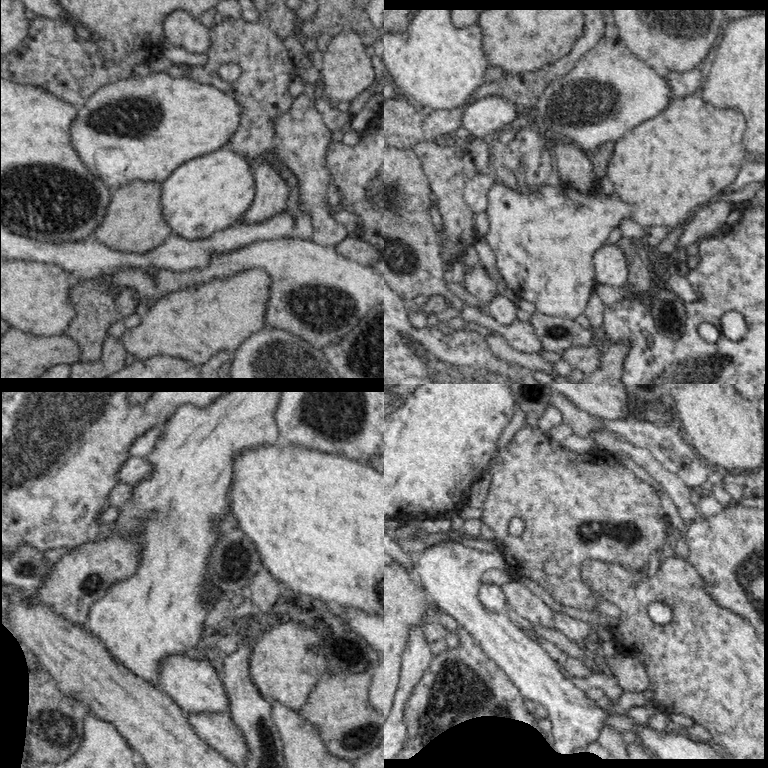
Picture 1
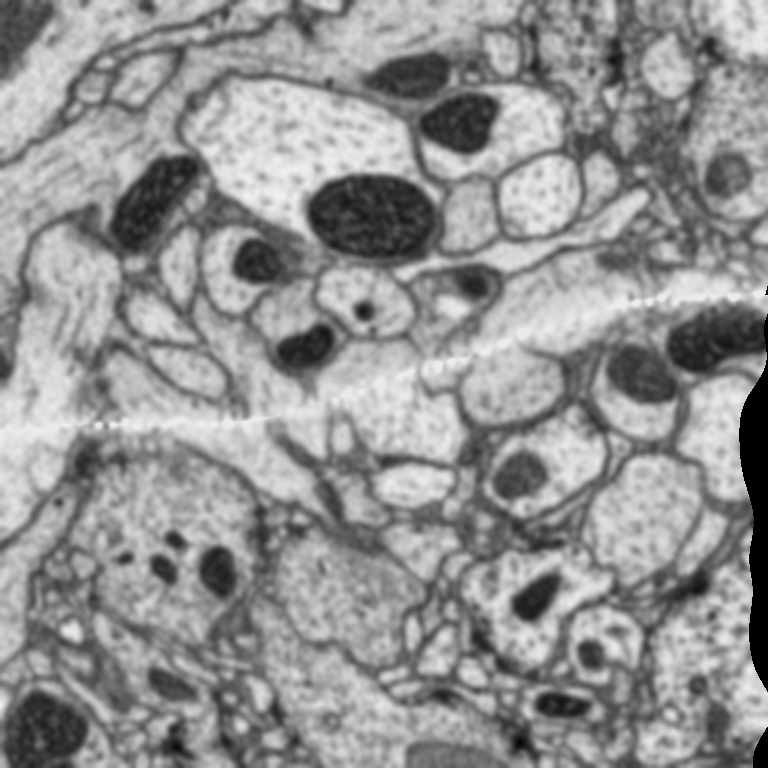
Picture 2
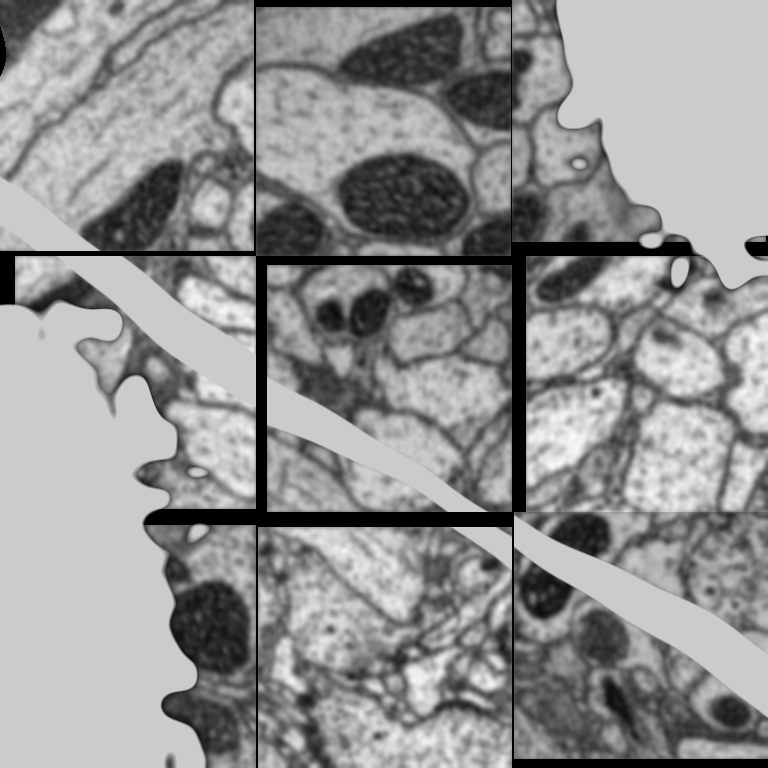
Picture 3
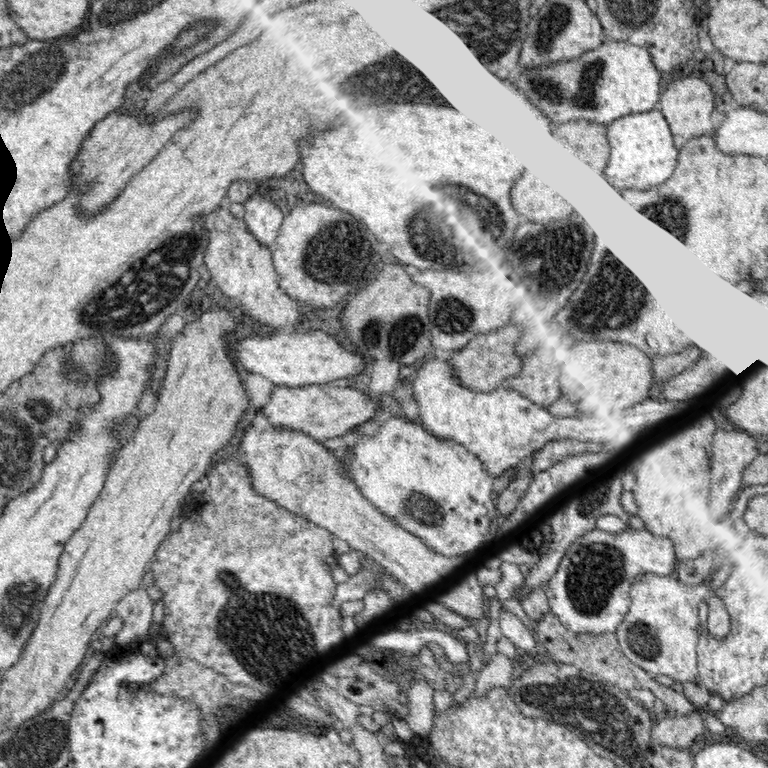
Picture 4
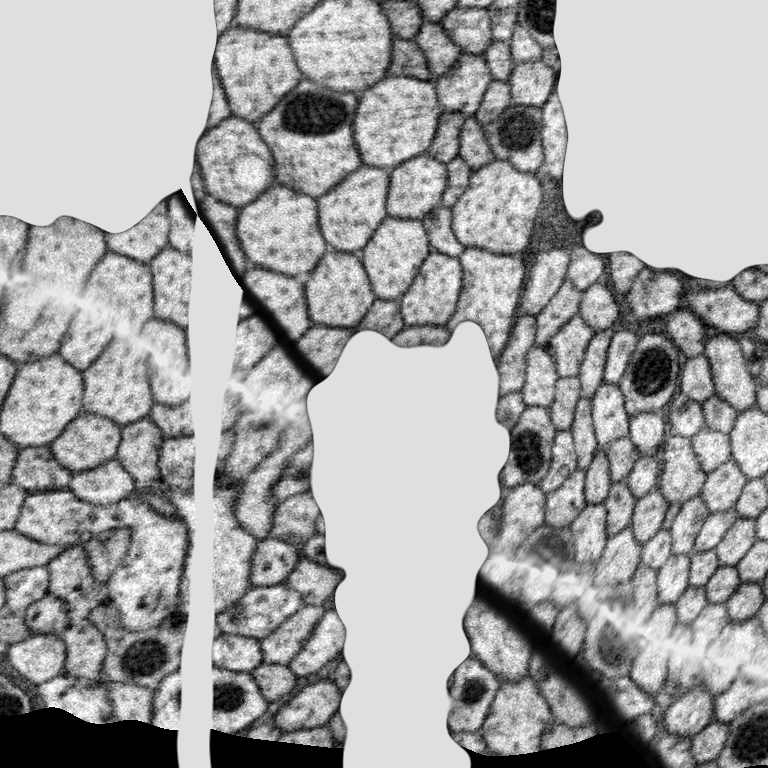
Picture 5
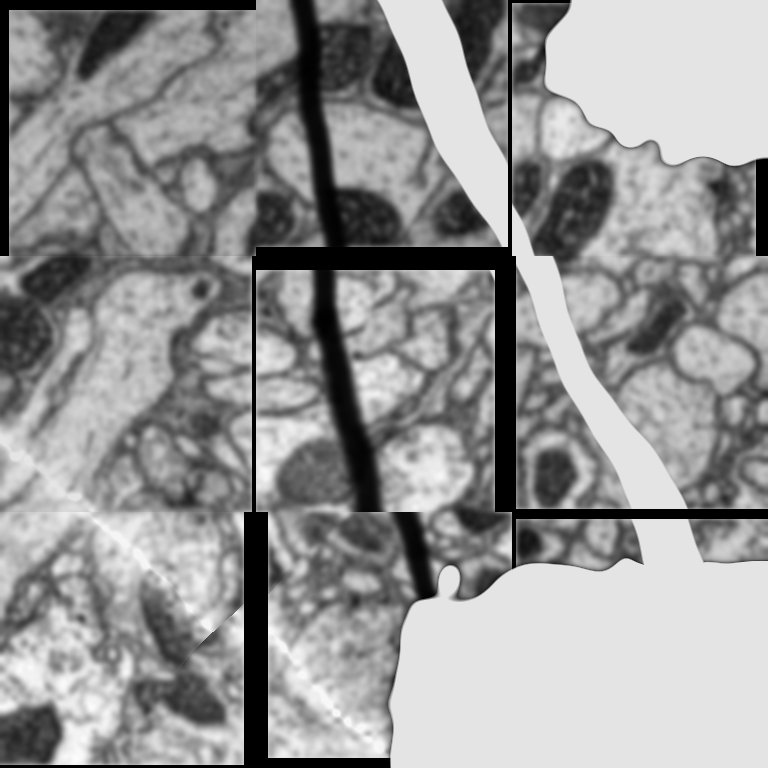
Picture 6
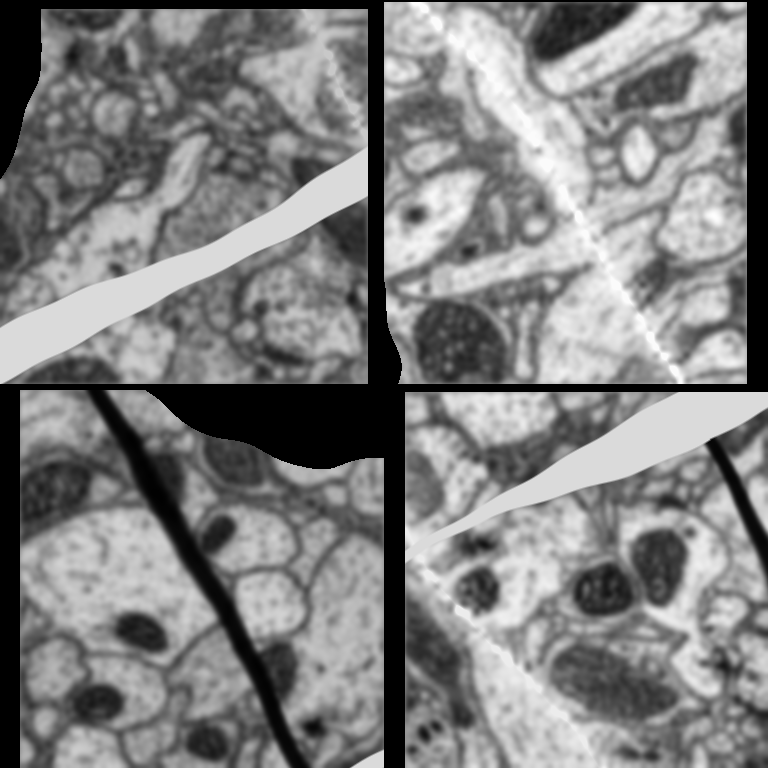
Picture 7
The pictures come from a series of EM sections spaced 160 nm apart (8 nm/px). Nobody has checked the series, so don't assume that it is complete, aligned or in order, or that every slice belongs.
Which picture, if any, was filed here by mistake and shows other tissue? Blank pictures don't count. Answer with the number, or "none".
5

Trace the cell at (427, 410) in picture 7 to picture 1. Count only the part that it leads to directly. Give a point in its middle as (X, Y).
(219, 731)

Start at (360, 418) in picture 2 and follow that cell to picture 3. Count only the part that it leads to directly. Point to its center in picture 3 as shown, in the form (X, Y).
(465, 399)

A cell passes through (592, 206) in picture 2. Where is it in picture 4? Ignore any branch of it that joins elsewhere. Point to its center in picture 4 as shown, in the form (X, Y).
(687, 105)

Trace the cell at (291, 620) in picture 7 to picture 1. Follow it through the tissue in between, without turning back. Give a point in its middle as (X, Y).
(206, 195)

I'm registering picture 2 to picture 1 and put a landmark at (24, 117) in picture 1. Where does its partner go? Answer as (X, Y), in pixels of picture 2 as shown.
(343, 136)

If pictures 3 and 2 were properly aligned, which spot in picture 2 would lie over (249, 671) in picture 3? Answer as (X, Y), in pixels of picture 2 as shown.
(232, 639)

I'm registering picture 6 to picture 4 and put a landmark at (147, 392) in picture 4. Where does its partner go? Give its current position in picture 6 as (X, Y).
(75, 368)

